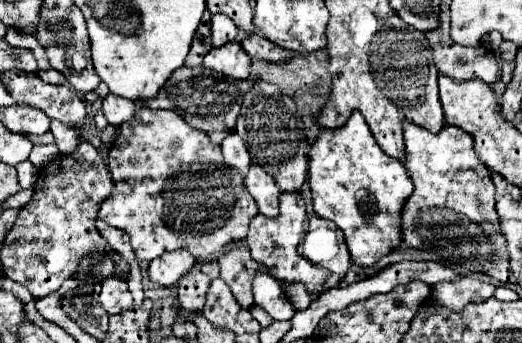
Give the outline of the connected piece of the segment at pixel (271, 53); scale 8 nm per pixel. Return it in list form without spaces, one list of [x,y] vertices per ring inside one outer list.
[[[262,35],[242,37],[242,47],[244,47],[244,51],[248,51],[250,57],[254,57],[258,61],[268,61],[268,63],[286,63],[292,57],[290,51],[276,47]]]

